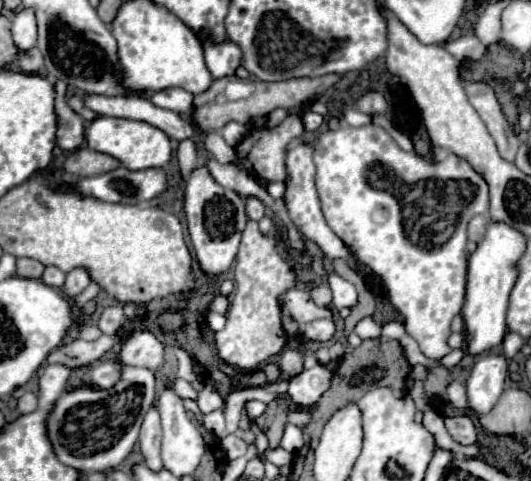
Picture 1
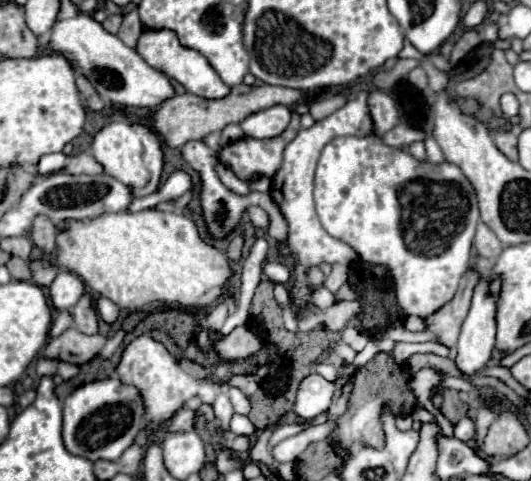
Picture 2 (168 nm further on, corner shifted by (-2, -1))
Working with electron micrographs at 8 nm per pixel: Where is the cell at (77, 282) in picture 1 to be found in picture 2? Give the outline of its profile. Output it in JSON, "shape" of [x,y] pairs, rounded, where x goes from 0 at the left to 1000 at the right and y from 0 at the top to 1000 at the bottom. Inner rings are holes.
{"shape":[[[111,565],[92,599],[92,620],[107,644],[119,644],[119,640],[137,640],[145,624],[156,615],[156,607],[160,595],[141,570]]]}

